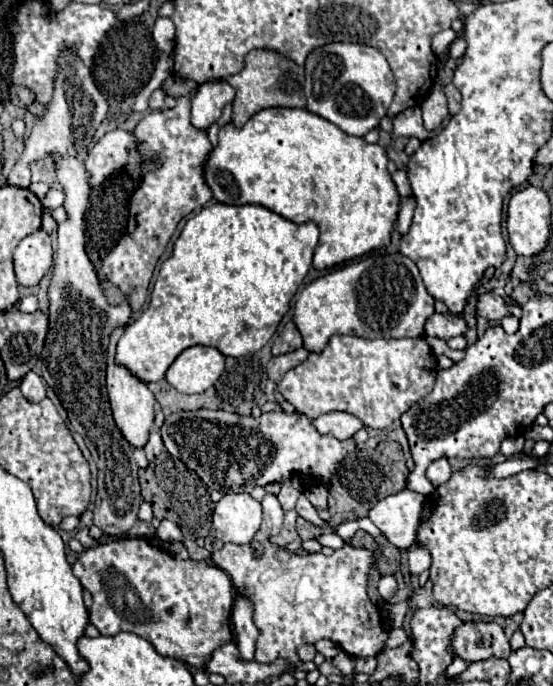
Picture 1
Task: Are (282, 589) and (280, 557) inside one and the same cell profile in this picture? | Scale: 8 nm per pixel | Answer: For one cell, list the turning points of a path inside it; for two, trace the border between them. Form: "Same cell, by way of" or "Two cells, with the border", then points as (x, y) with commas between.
Same cell, by way of (286, 574)

